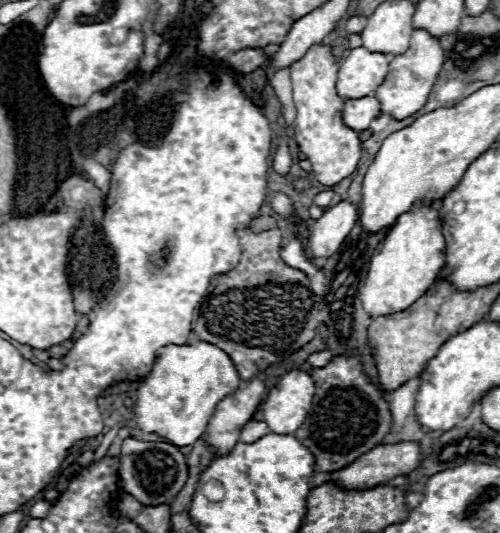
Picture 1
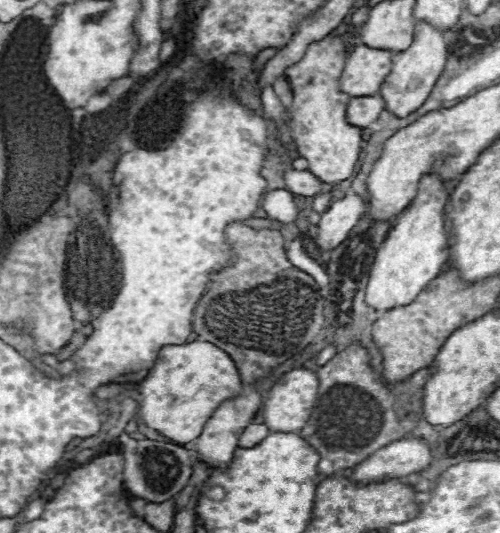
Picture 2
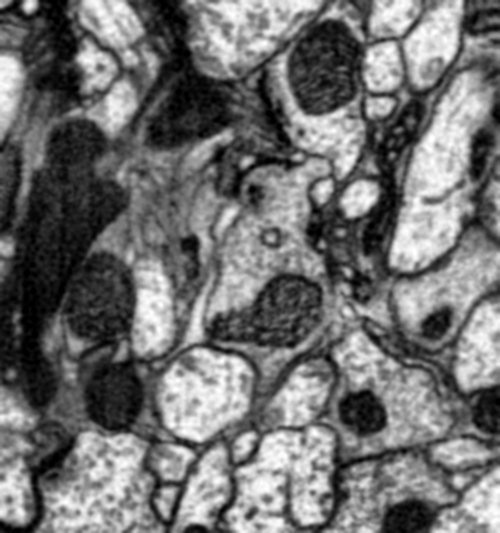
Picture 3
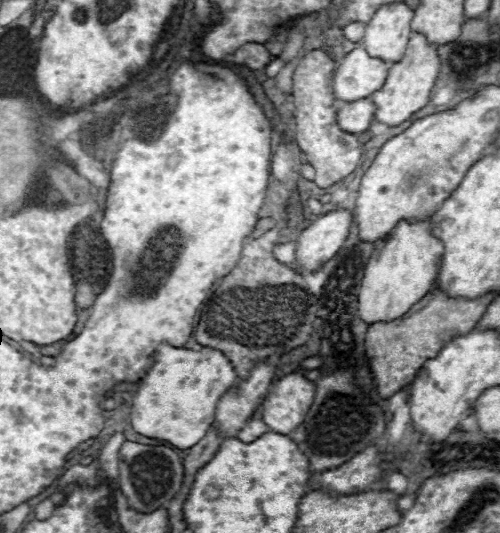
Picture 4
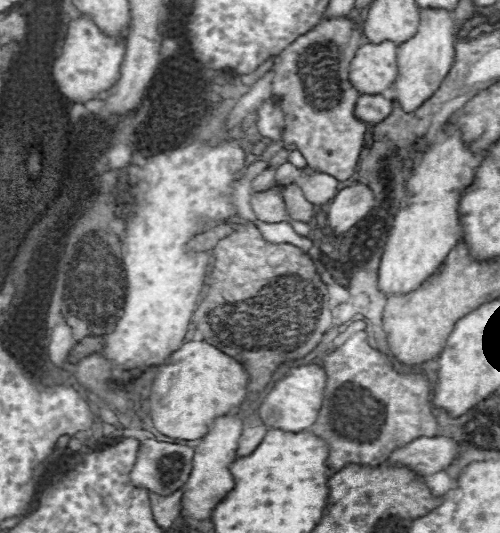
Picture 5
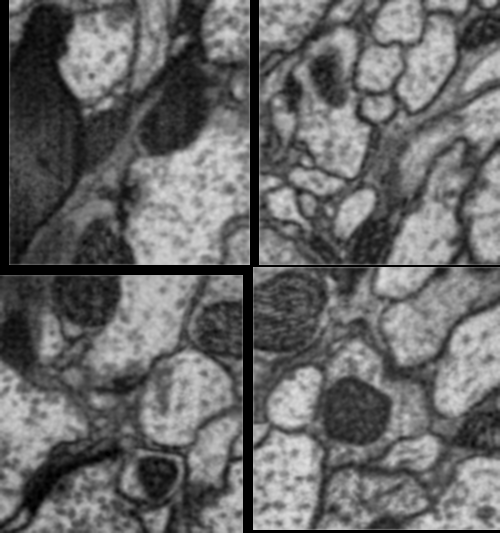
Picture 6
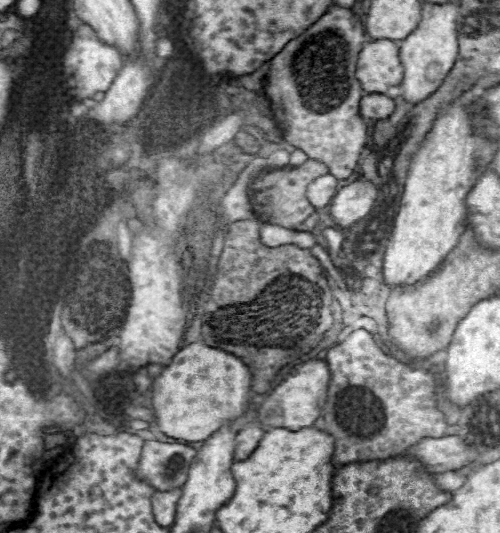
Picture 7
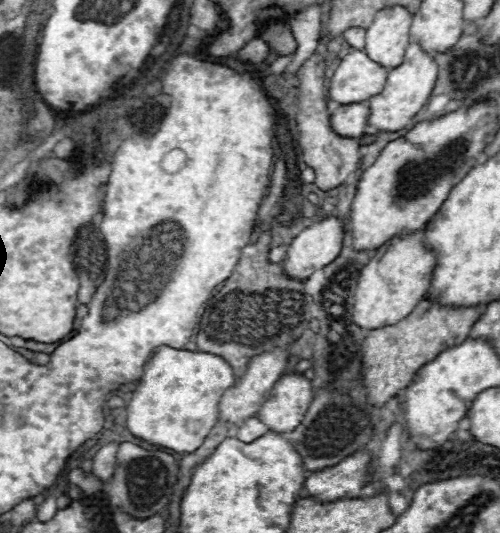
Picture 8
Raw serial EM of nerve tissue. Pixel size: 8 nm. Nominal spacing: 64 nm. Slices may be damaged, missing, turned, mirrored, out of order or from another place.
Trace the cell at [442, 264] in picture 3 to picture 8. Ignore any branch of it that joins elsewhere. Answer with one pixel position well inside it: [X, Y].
[393, 354]

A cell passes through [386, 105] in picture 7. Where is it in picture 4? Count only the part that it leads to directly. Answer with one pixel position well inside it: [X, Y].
[354, 118]

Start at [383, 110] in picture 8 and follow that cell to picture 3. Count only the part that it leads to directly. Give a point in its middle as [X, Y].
[431, 47]

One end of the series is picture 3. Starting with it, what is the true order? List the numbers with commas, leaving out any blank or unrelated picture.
3, 7, 5, 6, 2, 1, 4, 8

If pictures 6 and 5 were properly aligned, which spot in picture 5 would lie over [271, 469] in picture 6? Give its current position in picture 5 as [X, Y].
[268, 472]

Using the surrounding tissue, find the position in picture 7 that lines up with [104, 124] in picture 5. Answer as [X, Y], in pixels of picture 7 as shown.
[104, 124]

